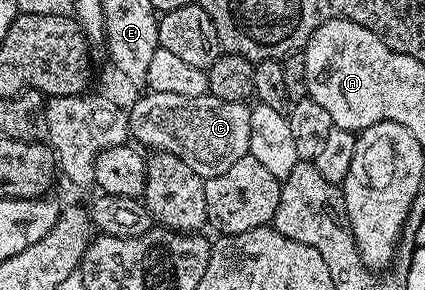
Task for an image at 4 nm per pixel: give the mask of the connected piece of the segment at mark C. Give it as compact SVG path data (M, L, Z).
M152 91L146 94L128 110L129 132L138 146L183 159L202 179L223 175L227 167L249 156L253 111L245 101L227 102L212 95L188 97Z

